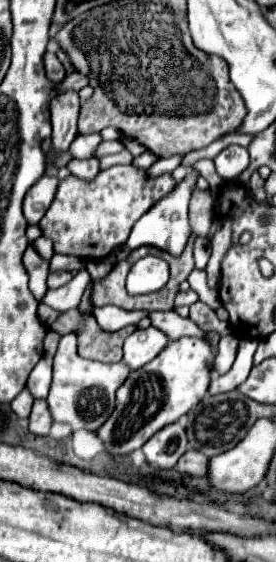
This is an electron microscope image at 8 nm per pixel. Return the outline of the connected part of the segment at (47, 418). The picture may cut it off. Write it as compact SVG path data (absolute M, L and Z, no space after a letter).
M35 400L33 404L33 410L31 410L31 416L29 416L29 430L33 434L49 434L51 430L51 424L53 424L53 418L49 414L49 406L45 400Z

